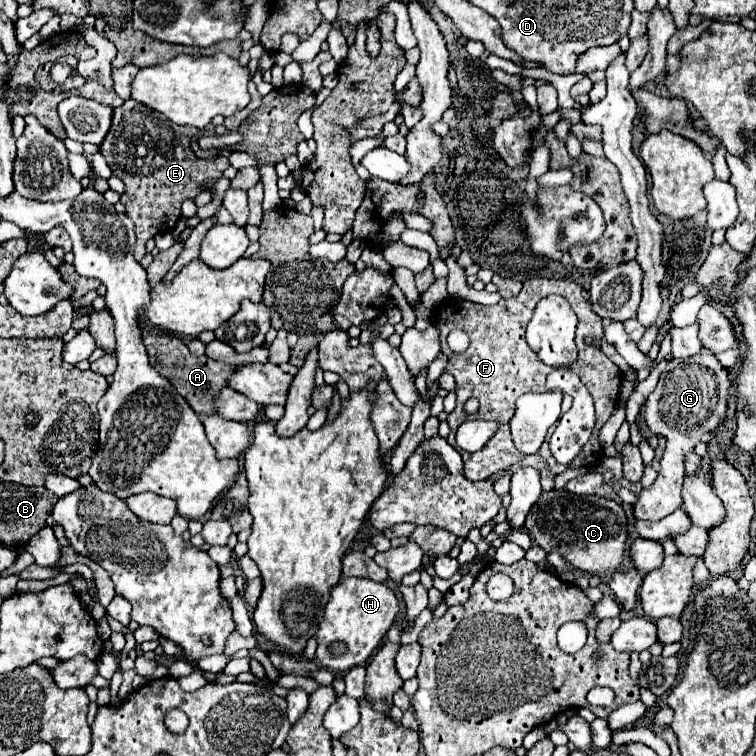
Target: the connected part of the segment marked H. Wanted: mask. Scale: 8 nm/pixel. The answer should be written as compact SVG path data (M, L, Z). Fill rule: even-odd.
M341 579L337 587L333 587L329 603L325 607L323 619L319 623L317 631L317 663L333 673L343 673L355 665L363 665L383 643L391 623L395 621L399 613L399 599L393 589L389 589L385 583L377 583L371 579ZM333 641L343 641L349 651L341 657L333 657L327 647Z

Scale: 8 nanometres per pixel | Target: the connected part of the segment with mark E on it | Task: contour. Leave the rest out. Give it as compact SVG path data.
M133 99L113 109L109 135L99 149L107 165L113 169L113 175L125 183L121 203L125 205L125 213L131 217L137 229L137 261L145 257L145 243L151 237L171 231L177 225L181 217L181 203L185 199L195 199L203 191L203 185L215 185L229 167L225 157L197 159L191 151L191 139L195 133L197 129L177 127L175 123L169 123L165 115L157 115L157 111Z

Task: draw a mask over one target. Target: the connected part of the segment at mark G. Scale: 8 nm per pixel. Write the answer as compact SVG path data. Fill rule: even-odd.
M703 347L697 355L691 355L689 359L671 359L661 371L659 383L643 407L645 423L655 435L663 435L667 439L667 447L661 459L661 471L655 485L639 493L639 501L635 503L637 519L659 521L683 503L681 487L685 477L687 455L695 451L695 445L703 435L715 431L715 427L725 421L731 387L733 381L729 377L729 371L707 347Z

